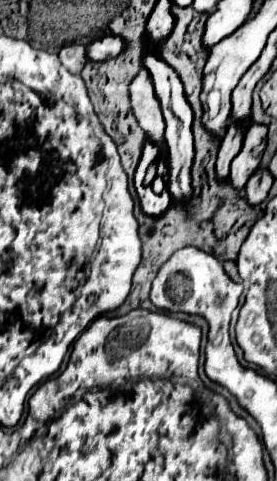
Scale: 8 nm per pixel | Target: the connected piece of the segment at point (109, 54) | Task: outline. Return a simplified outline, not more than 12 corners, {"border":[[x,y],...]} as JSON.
{"border":[[103,36],[85,48],[89,62],[103,62],[125,50],[119,36]]}

